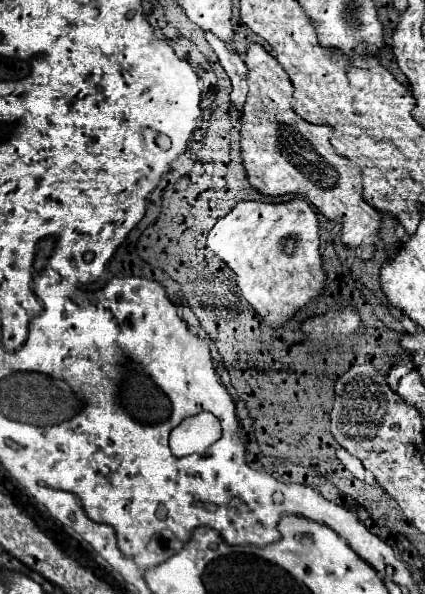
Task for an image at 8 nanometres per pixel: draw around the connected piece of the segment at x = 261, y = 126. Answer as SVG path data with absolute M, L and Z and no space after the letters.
M250 42L246 48L246 66L248 66L248 98L244 102L240 114L240 146L242 146L242 162L248 172L248 180L254 188L268 196L282 196L282 194L300 194L308 196L308 200L330 220L342 220L342 242L356 250L360 258L372 258L372 244L380 228L378 212L366 204L362 198L362 186L358 182L358 168L344 156L338 156L330 146L332 130L330 126L318 126L302 120L292 110L292 82L278 60L256 42Z

